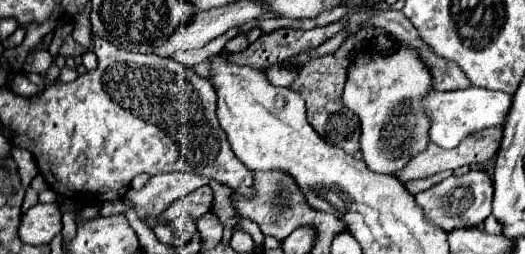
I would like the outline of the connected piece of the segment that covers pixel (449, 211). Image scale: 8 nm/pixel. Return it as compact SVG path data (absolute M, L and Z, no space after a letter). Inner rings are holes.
M470 170L464 176L450 176L442 180L440 184L424 192L418 192L414 198L416 198L416 204L424 210L426 220L448 232L454 228L480 226L492 212L492 194L494 194L494 188L492 188L492 180L488 178L488 174L482 170ZM462 180L464 180L464 186L462 186Z

